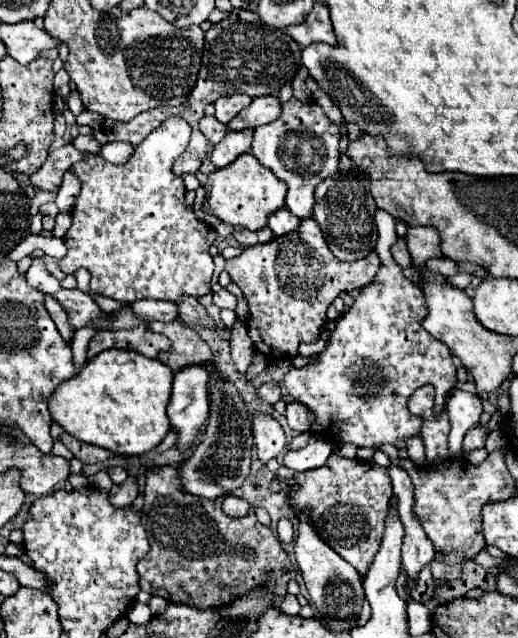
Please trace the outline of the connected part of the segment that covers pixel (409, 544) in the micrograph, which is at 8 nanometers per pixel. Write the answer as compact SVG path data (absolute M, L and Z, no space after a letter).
M399 494L399 518L405 528L403 536L403 568L407 572L407 581L405 586L409 588L416 587L417 574L419 570L435 558L435 548L433 542L427 538L421 522L413 514L413 494Z

